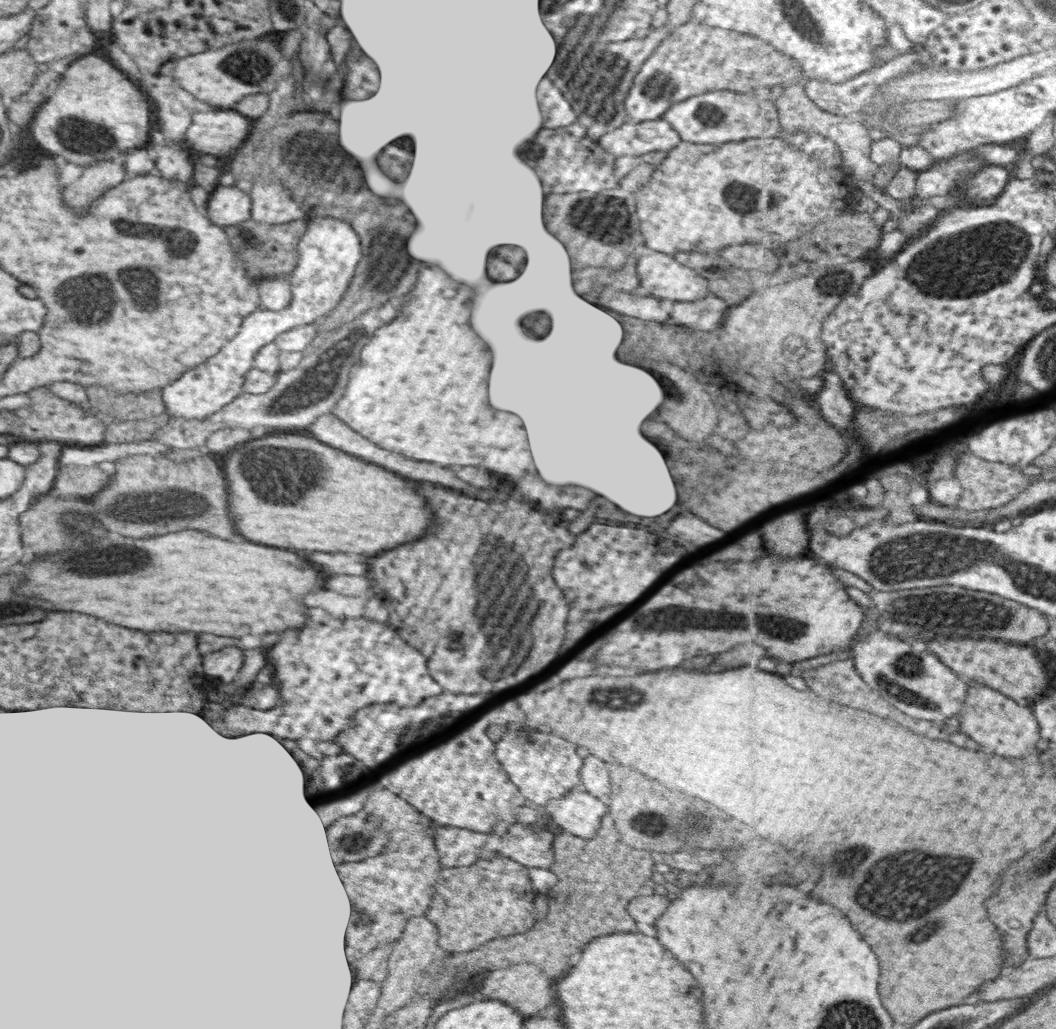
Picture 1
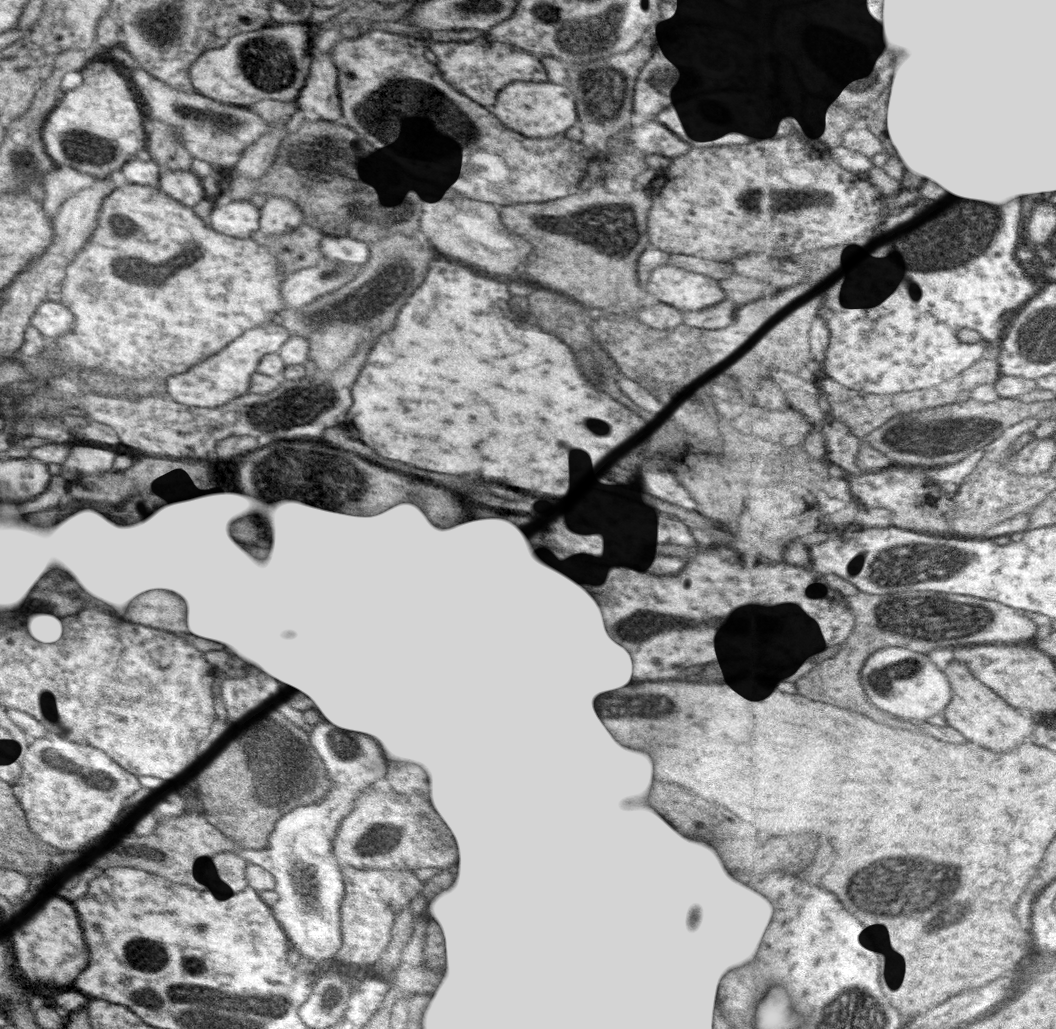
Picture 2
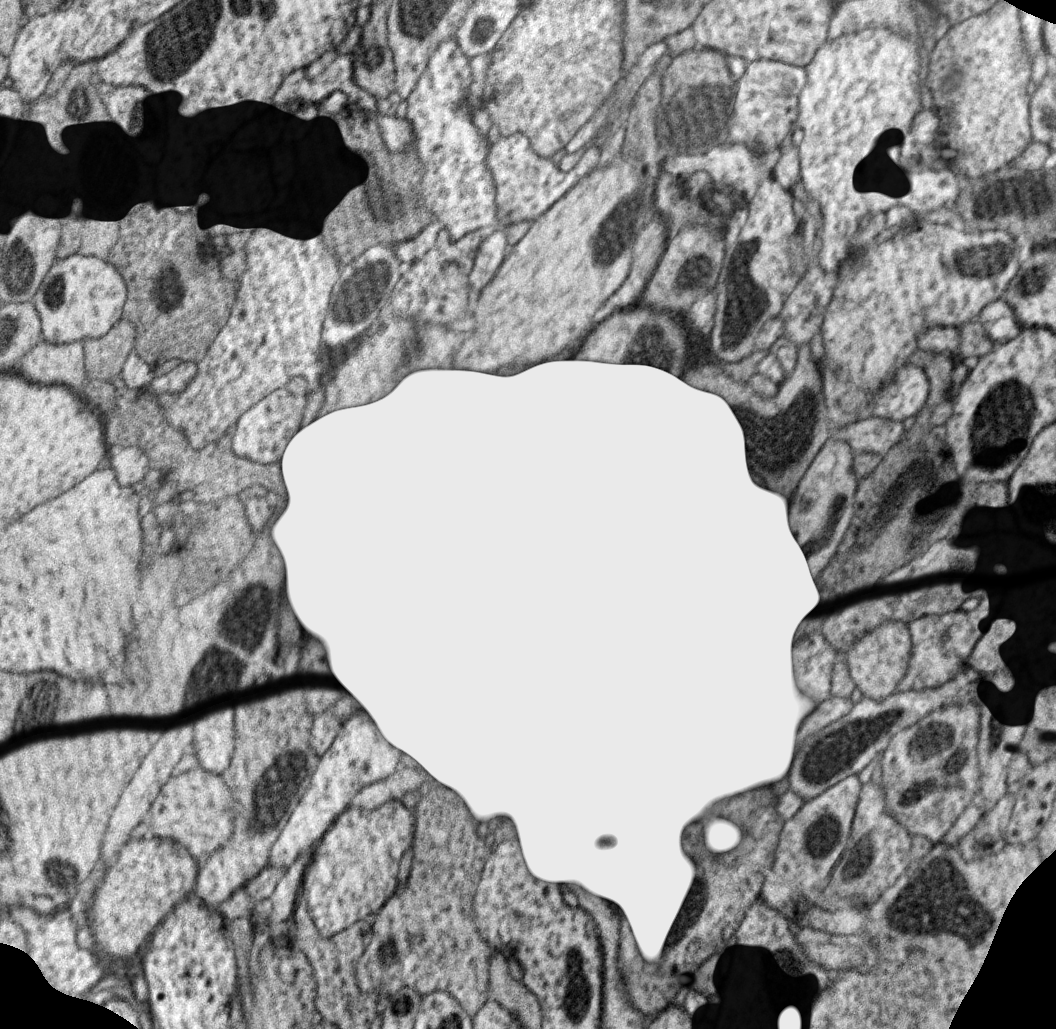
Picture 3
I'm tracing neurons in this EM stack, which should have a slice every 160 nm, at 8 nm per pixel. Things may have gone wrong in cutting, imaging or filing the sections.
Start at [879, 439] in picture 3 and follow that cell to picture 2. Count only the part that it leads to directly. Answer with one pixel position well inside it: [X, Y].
[277, 217]

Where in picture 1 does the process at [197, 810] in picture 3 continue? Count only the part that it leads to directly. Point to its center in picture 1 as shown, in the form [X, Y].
[1006, 727]

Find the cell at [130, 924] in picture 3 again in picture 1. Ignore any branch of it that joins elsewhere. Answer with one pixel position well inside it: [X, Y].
[1017, 672]

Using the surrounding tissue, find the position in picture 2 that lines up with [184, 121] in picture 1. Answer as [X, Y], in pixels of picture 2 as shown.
[186, 123]

